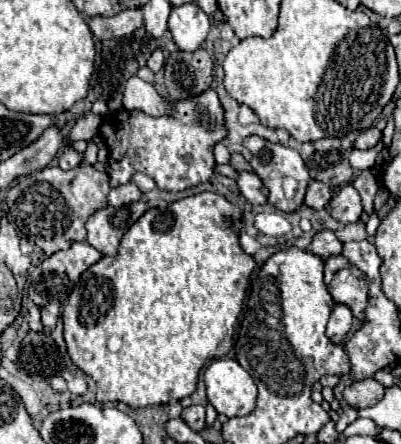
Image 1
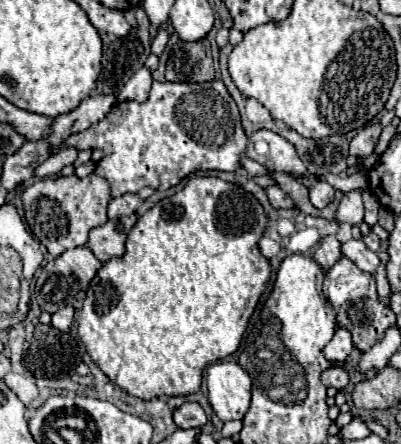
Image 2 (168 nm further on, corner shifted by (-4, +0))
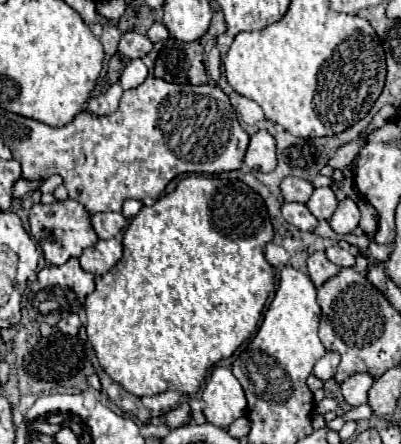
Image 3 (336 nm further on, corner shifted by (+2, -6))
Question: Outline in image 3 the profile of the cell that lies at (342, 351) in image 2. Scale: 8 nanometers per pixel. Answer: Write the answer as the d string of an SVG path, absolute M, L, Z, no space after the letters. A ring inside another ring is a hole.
M326 352L326 356L316 362L312 374L314 374L316 378L320 378L322 382L326 382L326 380L330 380L330 378L336 374L338 362L340 362L340 356L338 356L336 352Z

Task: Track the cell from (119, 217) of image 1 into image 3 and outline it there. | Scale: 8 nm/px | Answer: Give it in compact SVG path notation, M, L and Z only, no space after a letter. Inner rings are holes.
M122 236L110 240L98 240L92 248L86 248L80 256L82 270L102 276L122 258Z

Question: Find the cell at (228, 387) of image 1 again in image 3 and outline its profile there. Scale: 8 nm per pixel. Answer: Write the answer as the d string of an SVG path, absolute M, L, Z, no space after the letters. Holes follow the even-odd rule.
M216 366L204 386L204 416L214 426L230 426L246 414L246 396L232 370Z

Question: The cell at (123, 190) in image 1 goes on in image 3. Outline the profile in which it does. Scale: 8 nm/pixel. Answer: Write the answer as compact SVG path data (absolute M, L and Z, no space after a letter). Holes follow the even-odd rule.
M100 212L100 214L94 214L92 218L92 228L100 240L118 236L126 224L128 220L120 212Z

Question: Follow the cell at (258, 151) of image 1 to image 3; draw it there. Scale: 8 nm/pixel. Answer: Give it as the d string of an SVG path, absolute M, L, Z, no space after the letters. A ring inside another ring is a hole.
M258 130L250 136L244 164L258 172L272 172L276 168L276 142L266 130Z

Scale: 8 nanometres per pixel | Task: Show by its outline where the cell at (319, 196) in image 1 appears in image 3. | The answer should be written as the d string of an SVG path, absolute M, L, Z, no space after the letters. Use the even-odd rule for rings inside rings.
M316 188L306 206L318 220L330 220L338 208L338 200L330 188Z

